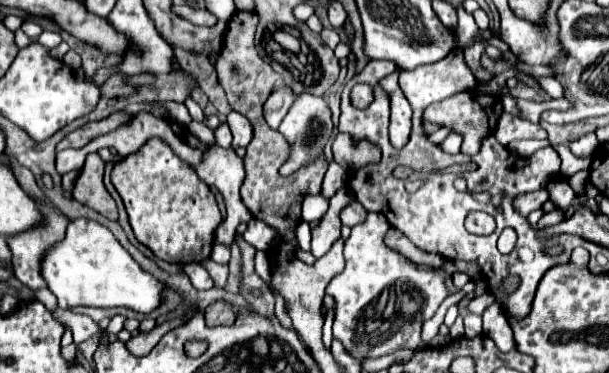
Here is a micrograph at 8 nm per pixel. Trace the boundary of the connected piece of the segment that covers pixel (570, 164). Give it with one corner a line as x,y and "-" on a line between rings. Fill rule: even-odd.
558,144
558,146
554,146
554,150
558,152
558,156
560,156
560,160
562,160
562,168
560,168
560,174
562,174
562,176
570,178
570,176
574,176
574,174
580,172
580,170
588,170
588,168
590,168
592,154
586,156
586,158
578,158
578,156
574,156
574,154
570,152
568,144

